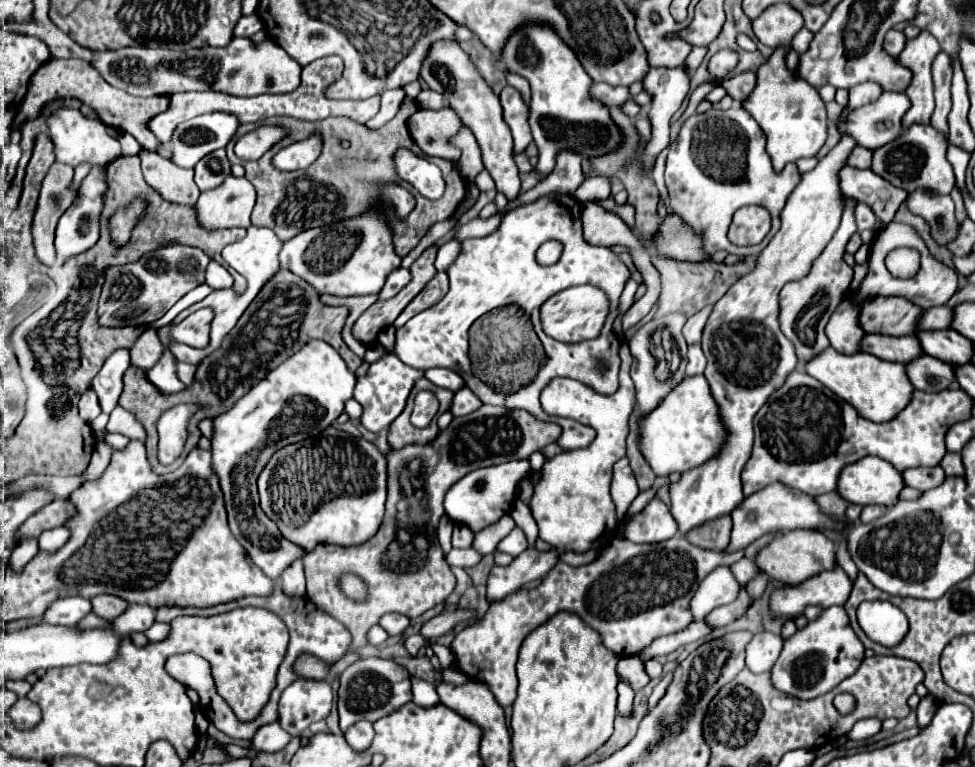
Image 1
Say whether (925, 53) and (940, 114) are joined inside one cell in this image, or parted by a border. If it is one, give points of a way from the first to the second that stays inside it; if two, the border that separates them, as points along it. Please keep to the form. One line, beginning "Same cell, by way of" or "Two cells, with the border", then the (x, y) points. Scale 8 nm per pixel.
Two cells, with the border (931, 125), (931, 117), (935, 108), (935, 100), (933, 95), (932, 64), (935, 62), (936, 56), (938, 56), (938, 54), (942, 51)

